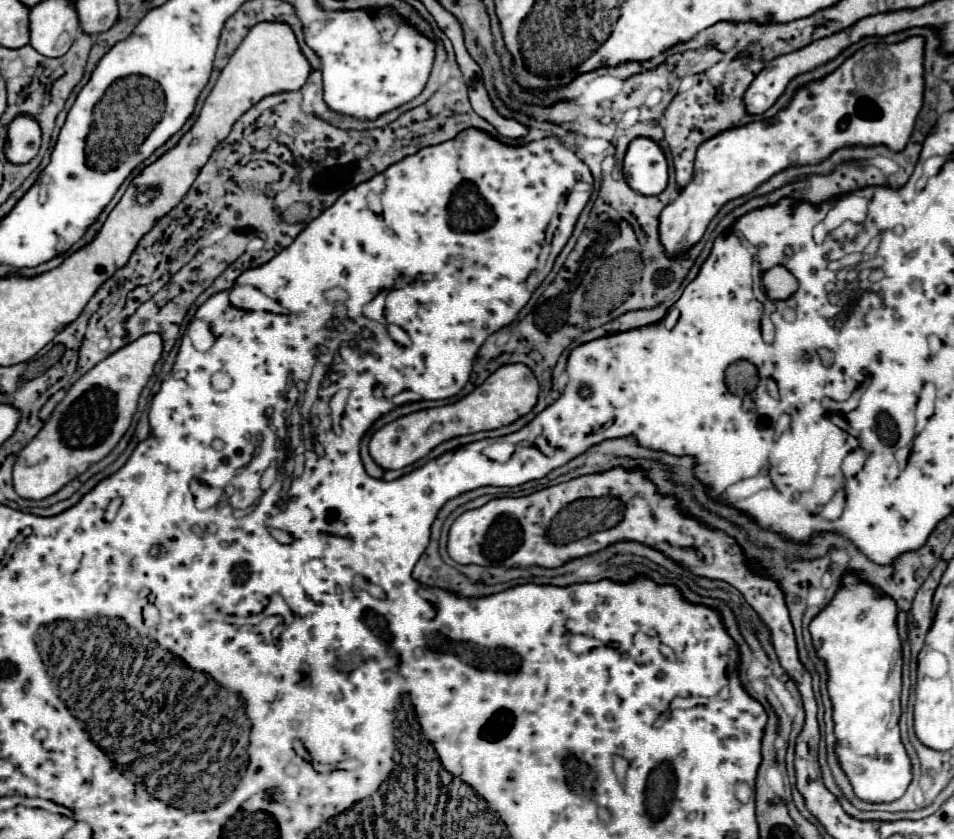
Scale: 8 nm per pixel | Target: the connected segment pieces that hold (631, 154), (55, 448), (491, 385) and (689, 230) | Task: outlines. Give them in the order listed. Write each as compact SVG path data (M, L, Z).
M637 137L625 153L625 179L641 195L659 195L667 187L667 161L653 139Z
M141 335L141 339L121 347L77 379L69 389L69 395L55 407L49 423L45 423L45 427L17 455L13 467L15 493L23 499L45 499L81 475L91 463L109 455L129 429L141 389L153 375L161 351L161 335Z
M523 363L503 365L463 399L451 405L409 413L405 417L399 417L387 423L379 431L375 431L369 443L371 457L383 469L407 467L415 463L417 459L425 457L433 447L437 447L439 443L447 439L485 431L485 429L497 429L497 427L513 423L515 419L519 419L521 415L527 415L535 407L537 393L539 393L539 383L533 371L529 371L529 367L525 367Z
M921 35L891 45L865 45L827 77L801 85L789 105L771 121L731 127L701 143L691 183L681 189L679 197L669 203L659 217L661 243L667 255L675 257L685 253L703 237L709 221L727 201L751 193L757 185L785 167L819 163L843 145L883 143L893 151L901 151L907 145L915 117L923 107L923 57L925 39Z

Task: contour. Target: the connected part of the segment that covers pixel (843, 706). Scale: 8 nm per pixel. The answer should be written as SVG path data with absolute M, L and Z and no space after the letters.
M845 575L845 587L841 587L841 591L837 591L837 595L833 597L833 603L829 603L829 607L821 609L819 615L811 621L809 631L815 643L815 651L817 655L827 663L827 671L829 671L829 697L833 703L833 721L835 721L835 737L837 737L837 757L839 763L843 767L843 771L847 773L855 795L863 801L871 801L871 803L889 803L899 799L905 789L909 787L913 773L911 773L911 759L901 743L899 719L901 716L901 690L902 690L902 643L897 635L897 603L893 603L893 599L881 599L881 595L877 595L877 591L873 591L873 587L865 587L865 583L853 583L853 579L857 579L857 575Z

